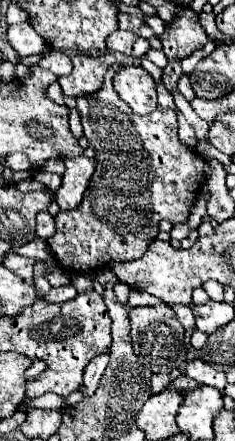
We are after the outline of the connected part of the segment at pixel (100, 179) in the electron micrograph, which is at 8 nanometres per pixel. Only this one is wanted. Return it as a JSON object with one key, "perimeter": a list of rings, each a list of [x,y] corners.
{"perimeter":[[[118,62],[110,66],[106,74],[106,84],[98,92],[76,98],[84,136],[88,138],[88,144],[96,150],[98,168],[88,184],[82,204],[76,210],[60,210],[56,214],[56,234],[46,240],[54,252],[58,268],[62,268],[64,272],[84,274],[96,268],[104,268],[110,262],[142,258],[148,244],[156,240],[160,232],[158,222],[162,218],[168,218],[172,224],[188,220],[190,204],[204,184],[204,158],[178,140],[176,112],[158,106],[148,116],[134,114],[112,86],[112,80],[120,68],[122,64]]]}

